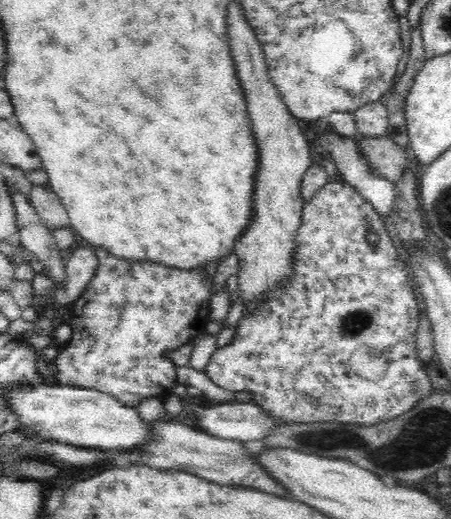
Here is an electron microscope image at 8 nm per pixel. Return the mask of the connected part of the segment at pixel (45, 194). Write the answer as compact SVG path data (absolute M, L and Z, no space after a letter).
M41 185L33 186L30 201L38 212L38 217L50 232L53 233L59 228L70 229L71 224L66 209L58 195L52 192L50 185L45 187Z

